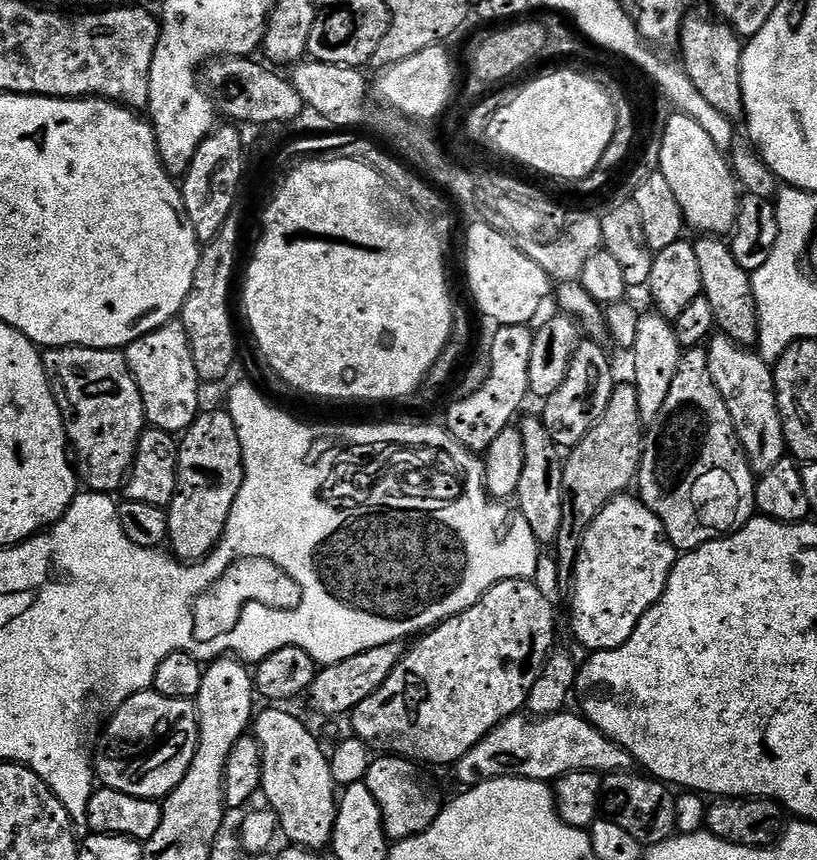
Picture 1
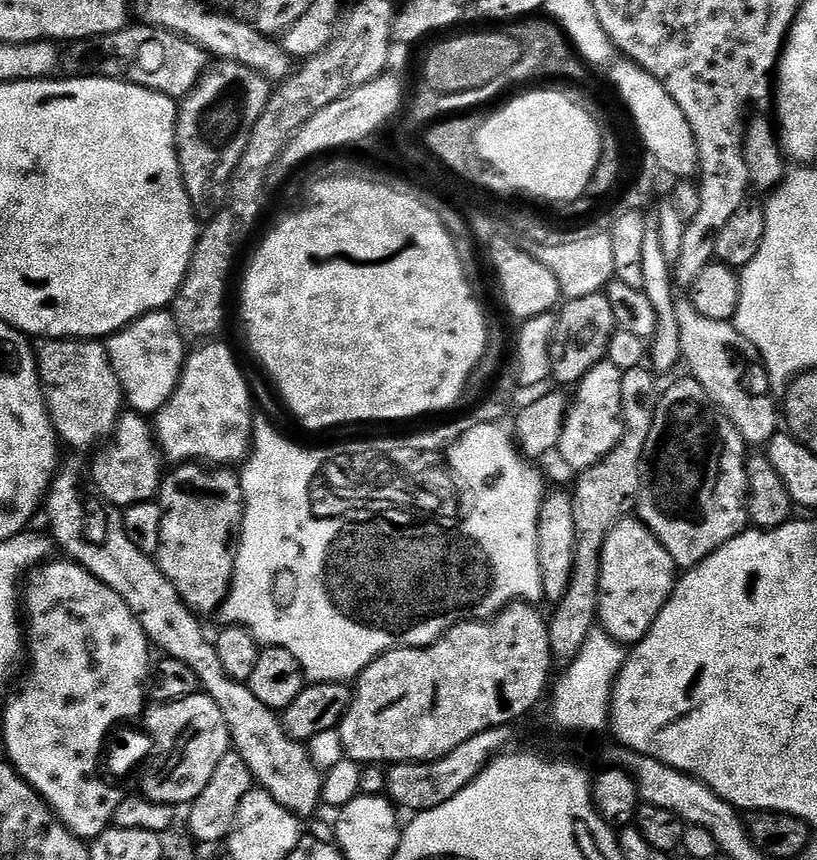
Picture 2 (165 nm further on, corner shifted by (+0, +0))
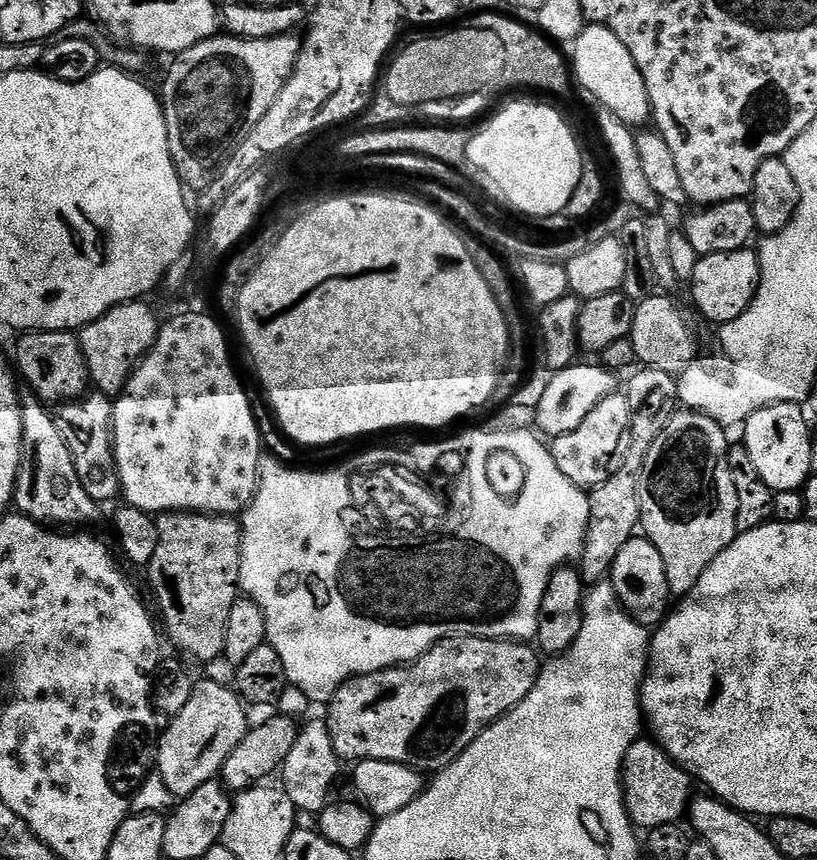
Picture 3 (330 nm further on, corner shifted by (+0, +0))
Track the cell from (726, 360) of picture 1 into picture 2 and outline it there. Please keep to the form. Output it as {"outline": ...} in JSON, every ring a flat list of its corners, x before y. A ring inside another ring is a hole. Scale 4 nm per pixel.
{"outline":[[680,298,676,301,678,334,682,338,680,351,683,363,688,363,691,379,697,380,706,390,713,404,722,415,738,430,738,434,748,446,766,446,776,437,782,424,778,404,768,396,755,396,744,389,744,363,753,359,752,341,737,330,735,323,726,320,706,318,694,310,692,301]]}

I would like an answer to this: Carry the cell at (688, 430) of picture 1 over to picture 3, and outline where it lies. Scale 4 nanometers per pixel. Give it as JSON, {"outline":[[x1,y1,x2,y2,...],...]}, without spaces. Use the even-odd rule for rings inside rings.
{"outline":[[677,410,670,418,670,422,666,422,666,430,662,430,662,434,658,434,658,438,654,438,654,446,650,446,640,471,640,528,646,539,658,550,658,554,662,554,668,591,676,598,683,598,688,595,690,590,694,590,694,586,700,575,706,570,706,566,710,566,710,562,714,562,714,558,718,558,718,554,722,554,722,550,726,550,726,546,733,544,738,535,736,527,738,522,738,486,734,486,734,474,730,474,730,462,728,461,730,439,728,440,728,436,729,433,718,422,714,422,714,418,701,412]]}

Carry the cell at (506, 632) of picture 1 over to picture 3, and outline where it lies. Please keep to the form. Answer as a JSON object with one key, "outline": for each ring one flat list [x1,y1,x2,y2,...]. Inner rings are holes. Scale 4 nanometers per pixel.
{"outline":[[450,636,447,640,440,640,423,656,410,664,397,666,394,668,383,668,380,672,371,672,365,676,357,676,344,683,336,691,334,698,327,705,326,721,329,726,330,737,333,738,334,750,337,751,341,761,359,762,361,760,389,760,395,764,405,764,407,768,415,768,421,774,435,774,443,772,461,756,470,745,472,745,480,735,500,717,506,715,511,708,517,708,534,690,534,682,538,678,542,667,542,660,537,649,531,643,519,640,487,640,486,638,474,638,473,636]]}

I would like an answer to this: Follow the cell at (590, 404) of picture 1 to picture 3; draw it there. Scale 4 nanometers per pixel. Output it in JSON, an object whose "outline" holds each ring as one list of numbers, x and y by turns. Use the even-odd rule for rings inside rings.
{"outline":[[617,390,602,398,602,402,586,414,578,430,570,430,570,434,562,434,551,441,552,457,554,462,558,462,558,470,562,470,570,482,585,490,602,486,602,482,614,478,620,469,618,457,632,431,633,411,623,391]]}

